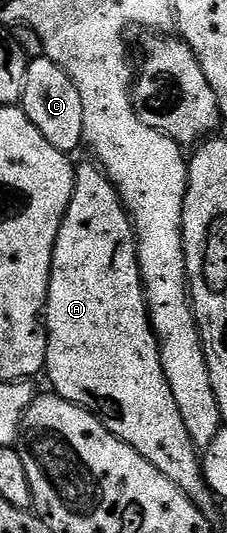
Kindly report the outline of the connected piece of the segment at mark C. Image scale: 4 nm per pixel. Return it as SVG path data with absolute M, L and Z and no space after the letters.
M38 55L30 60L27 71L27 87L23 91L20 107L25 110L27 119L31 119L31 123L35 123L39 135L43 135L43 139L47 139L47 143L51 143L51 147L55 147L66 155L73 155L77 148L82 148L85 140L83 135L83 99L79 99L77 85L69 78L67 71L63 71L63 67L59 67L49 57Z

